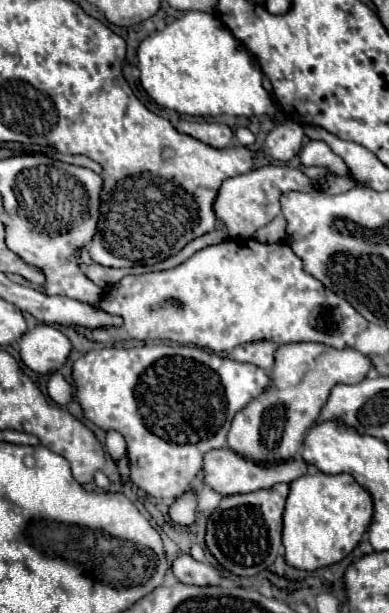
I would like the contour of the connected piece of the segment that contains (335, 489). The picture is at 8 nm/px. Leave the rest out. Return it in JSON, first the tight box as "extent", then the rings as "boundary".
{"extent":[283,472,373,570],"boundary":[[[311,472],[289,484],[289,496],[283,512],[283,548],[285,562],[299,570],[317,570],[343,560],[361,540],[373,516],[373,500],[365,488],[361,488],[351,474],[321,474]]]}

